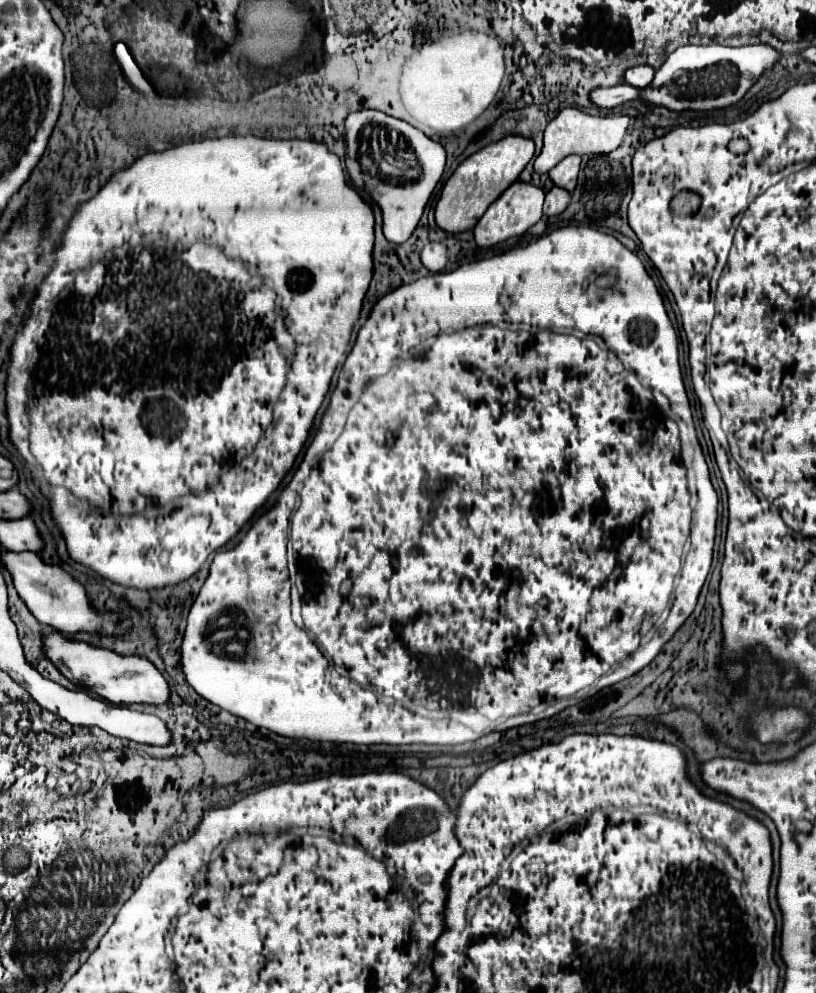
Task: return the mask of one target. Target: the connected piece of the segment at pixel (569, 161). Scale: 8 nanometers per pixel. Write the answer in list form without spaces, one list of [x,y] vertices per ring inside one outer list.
[[[569,155],[569,157],[565,157],[559,165],[555,165],[549,171],[549,177],[551,177],[551,181],[557,187],[563,187],[567,191],[573,191],[575,189],[575,183],[577,183],[579,165],[581,165],[581,157],[579,155]]]

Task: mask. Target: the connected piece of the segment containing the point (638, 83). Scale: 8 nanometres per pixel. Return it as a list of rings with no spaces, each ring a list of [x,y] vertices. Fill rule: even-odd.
[[[639,65],[639,67],[631,67],[623,73],[623,83],[633,85],[633,87],[647,87],[653,79],[655,69],[649,65]]]

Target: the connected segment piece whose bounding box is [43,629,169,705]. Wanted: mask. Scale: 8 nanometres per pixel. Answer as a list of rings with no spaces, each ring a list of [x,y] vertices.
[[[57,629],[43,631],[43,653],[45,657],[77,687],[87,689],[103,697],[109,703],[129,705],[129,703],[165,703],[169,697],[167,679],[143,657],[123,657],[109,649],[95,647],[83,641],[73,641]]]

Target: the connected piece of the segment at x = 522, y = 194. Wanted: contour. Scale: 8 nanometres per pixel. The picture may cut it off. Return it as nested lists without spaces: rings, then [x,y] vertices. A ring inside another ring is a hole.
[[[515,181],[511,187],[507,187],[499,199],[495,199],[489,209],[485,211],[485,215],[479,219],[479,223],[475,225],[473,233],[475,233],[475,243],[479,247],[491,247],[495,243],[507,241],[511,237],[519,237],[523,235],[527,229],[531,229],[543,215],[543,199],[545,199],[545,191],[533,183],[525,183],[525,181]]]

